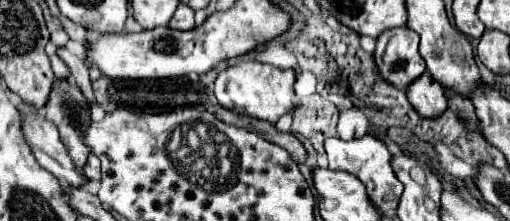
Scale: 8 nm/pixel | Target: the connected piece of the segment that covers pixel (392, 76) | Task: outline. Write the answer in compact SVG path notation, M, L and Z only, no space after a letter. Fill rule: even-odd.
M408 27L384 31L376 41L374 61L380 75L398 89L408 87L426 71L418 53L418 33Z

